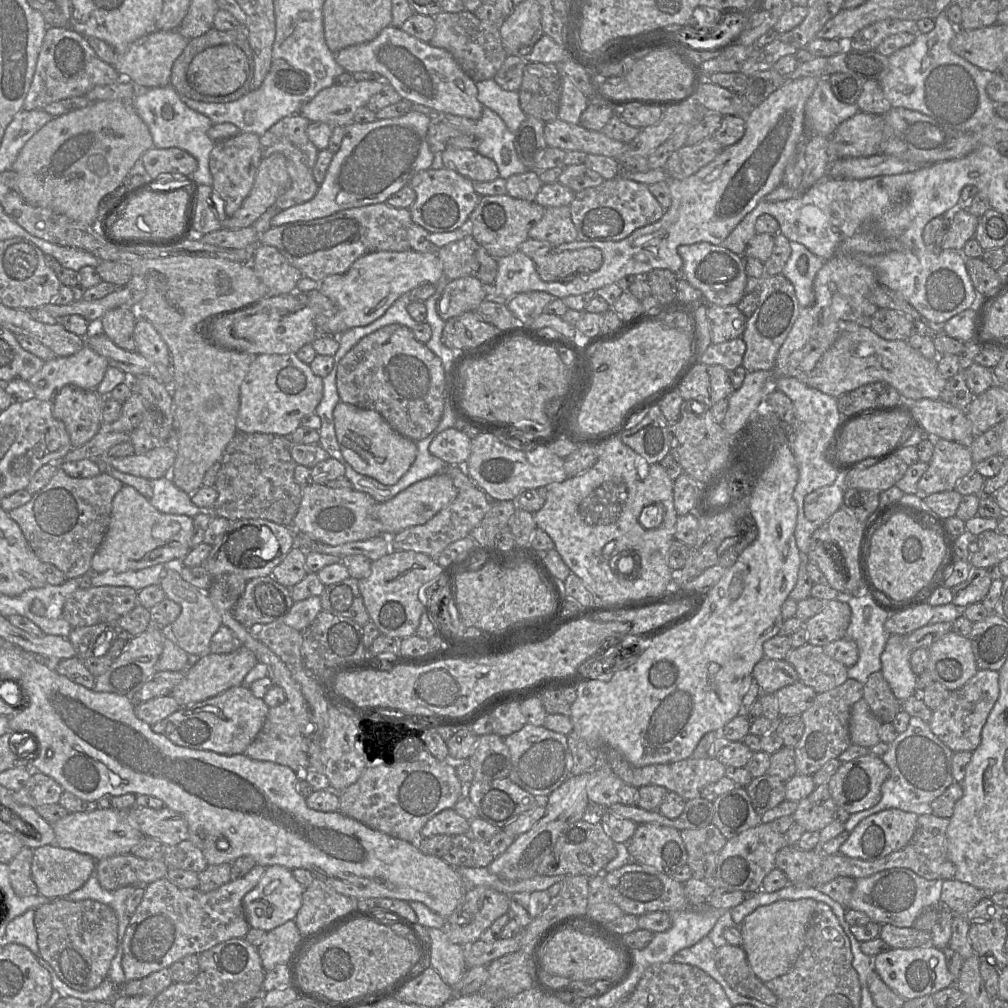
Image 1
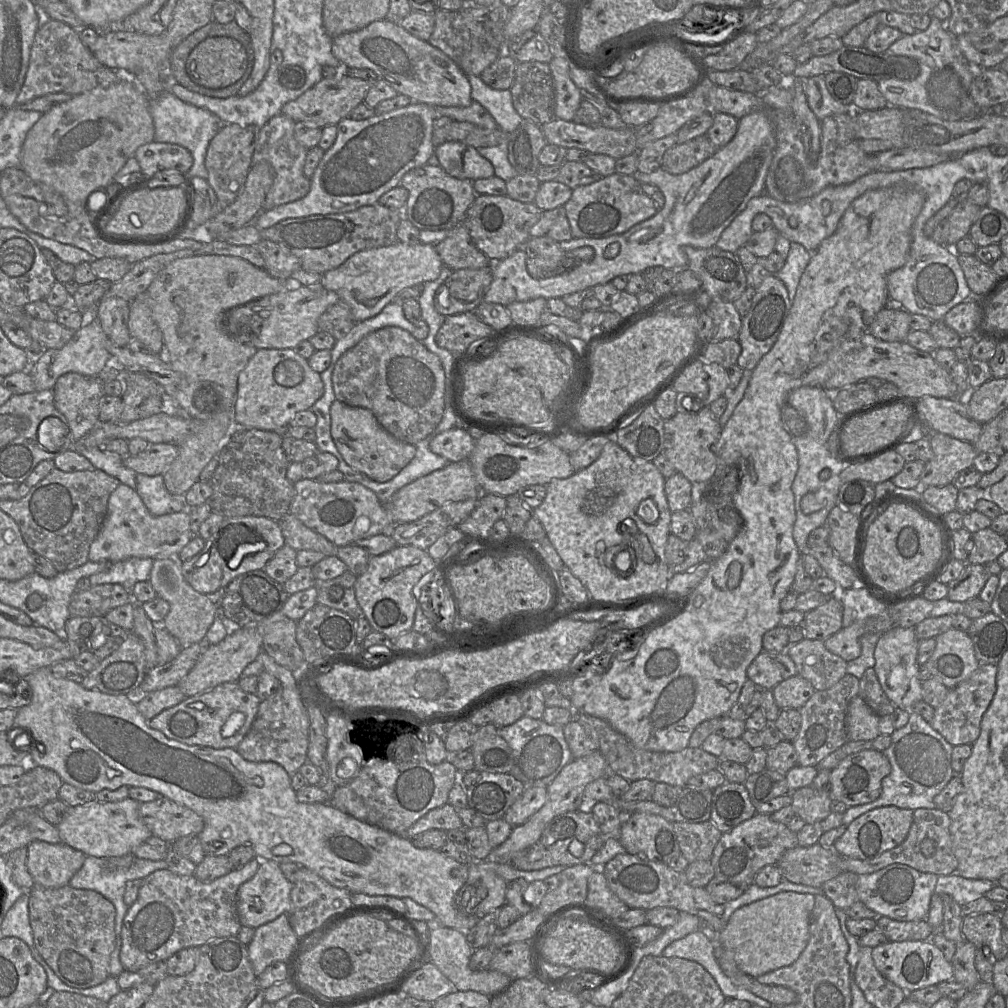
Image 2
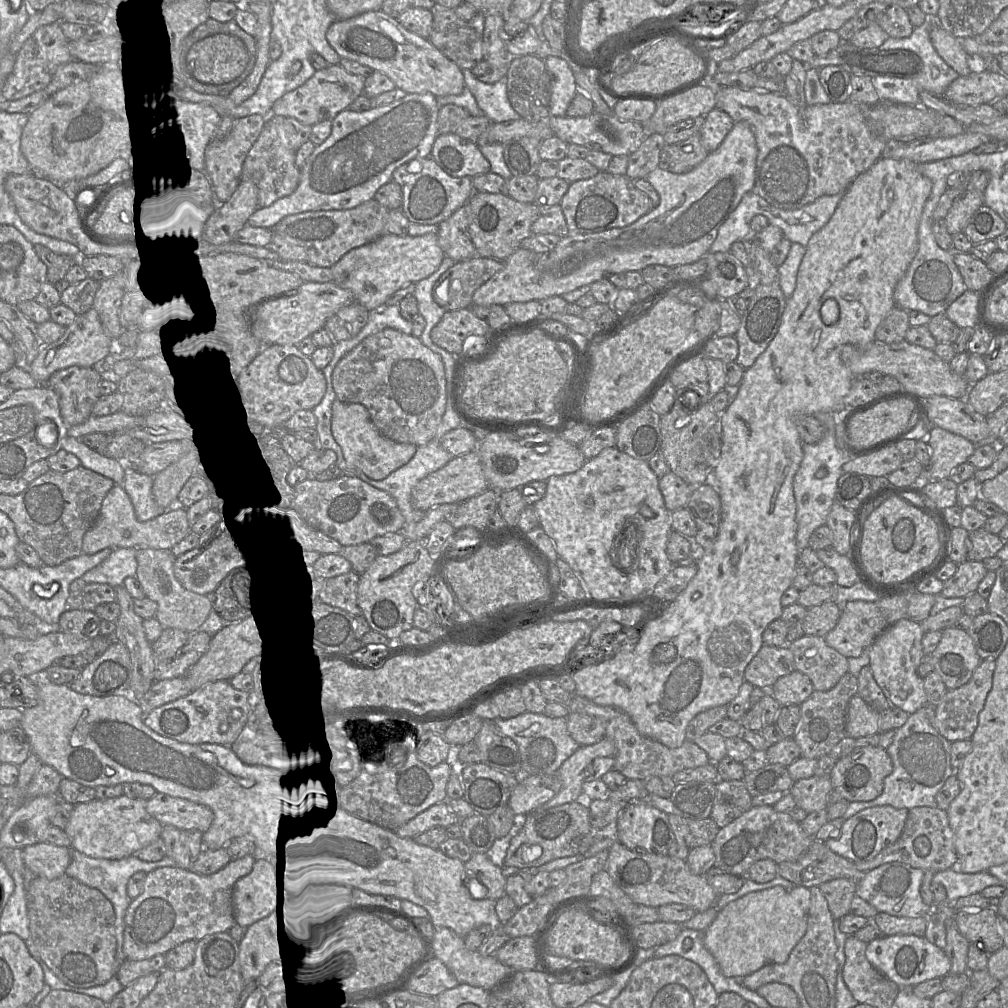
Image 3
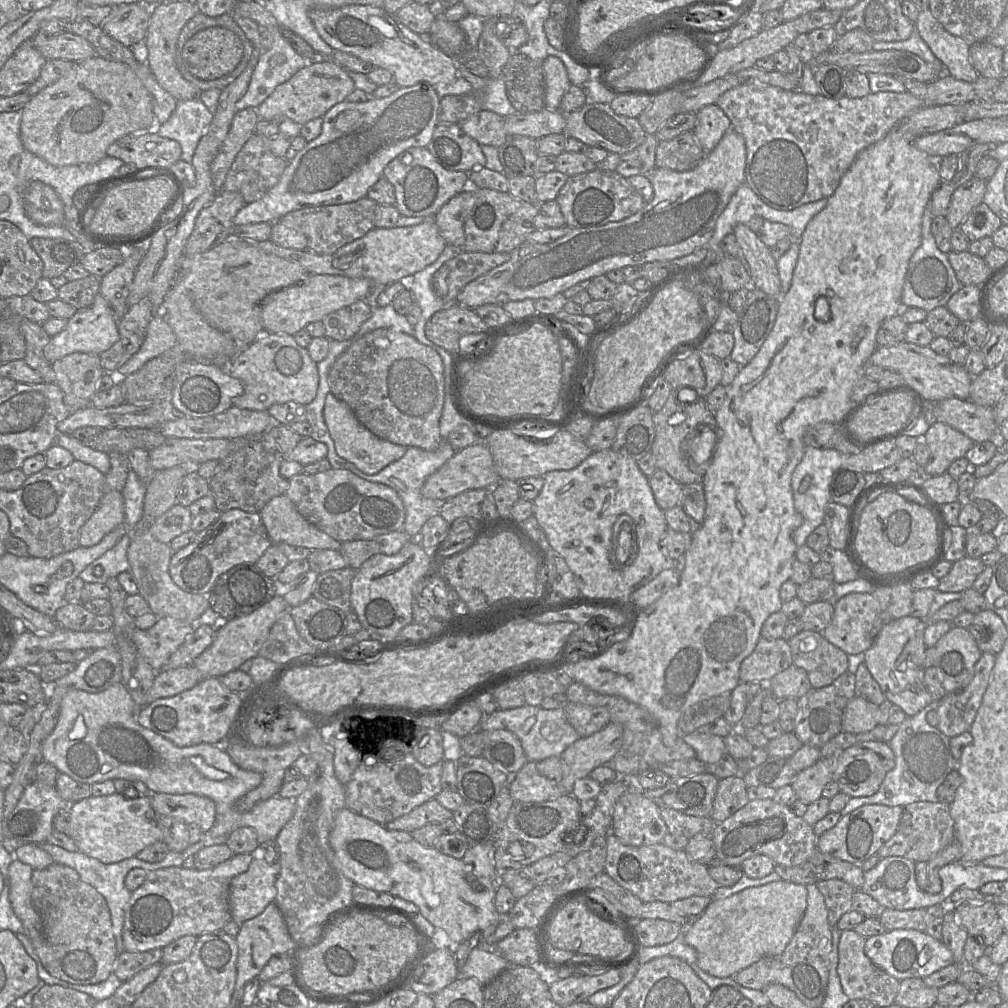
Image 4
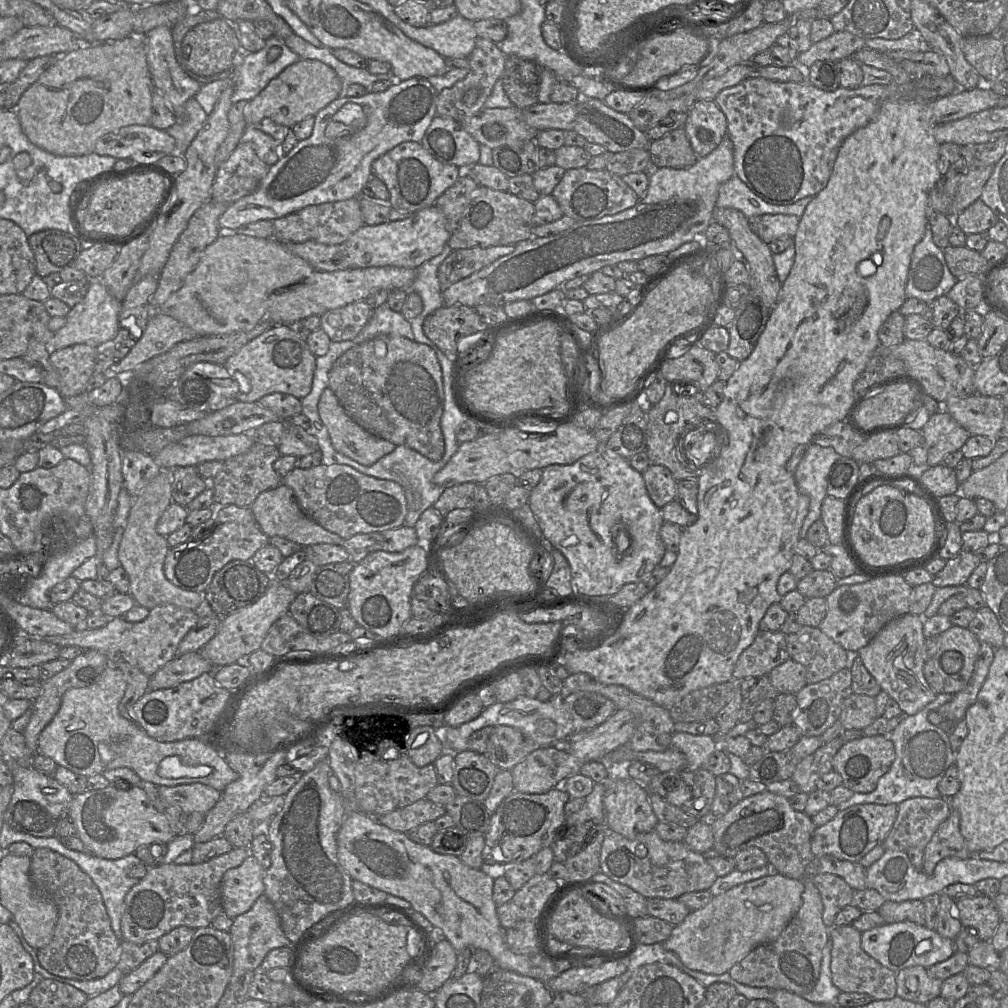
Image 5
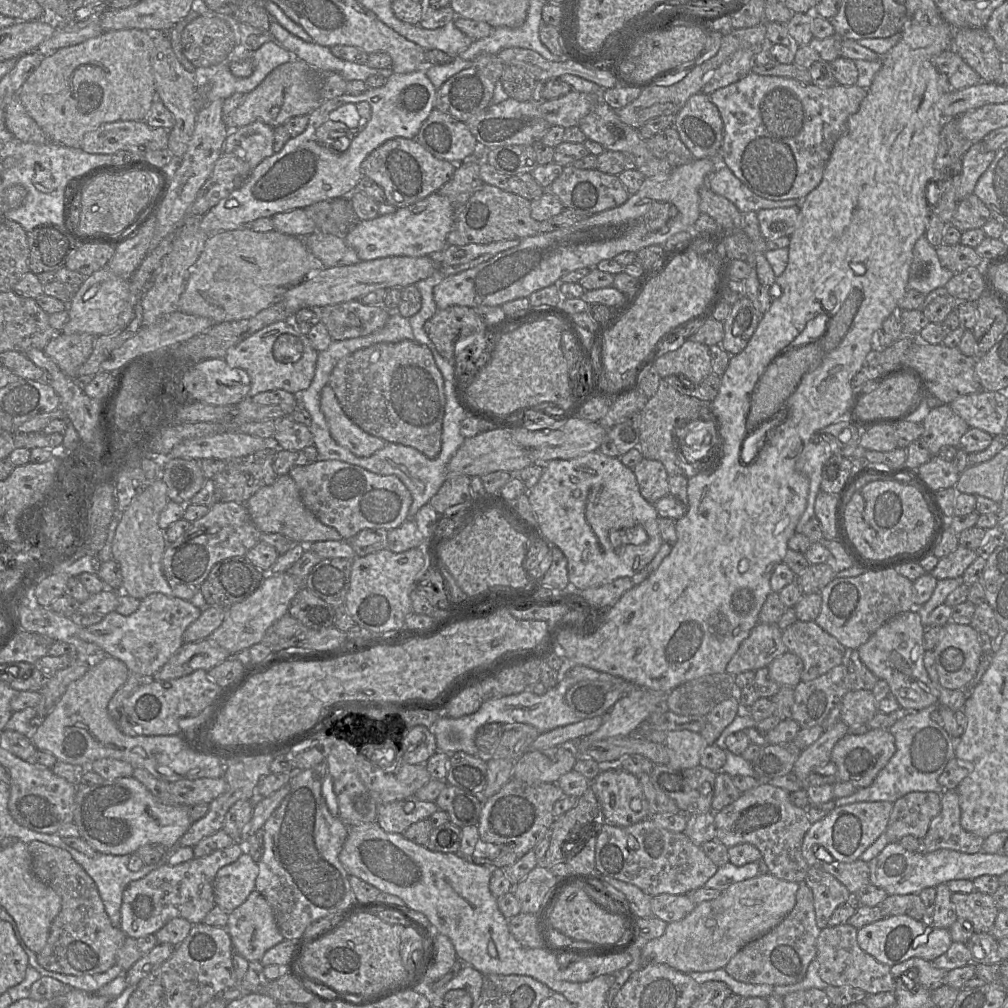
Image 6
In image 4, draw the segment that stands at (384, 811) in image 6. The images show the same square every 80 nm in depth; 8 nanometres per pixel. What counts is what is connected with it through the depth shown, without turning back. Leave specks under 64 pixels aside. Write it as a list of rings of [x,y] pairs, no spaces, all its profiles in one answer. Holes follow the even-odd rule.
[[[435,798],[414,808],[409,813],[385,824],[388,830],[411,833],[429,823],[441,823],[453,818],[453,812],[444,808]]]

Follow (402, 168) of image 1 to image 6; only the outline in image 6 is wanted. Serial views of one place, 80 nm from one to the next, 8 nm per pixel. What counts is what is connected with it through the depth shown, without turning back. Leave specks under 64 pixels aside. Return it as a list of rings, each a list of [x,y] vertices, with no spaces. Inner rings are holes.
[[[425,70],[399,74],[393,73],[384,86],[368,88],[359,95],[343,94],[331,100],[323,101],[309,115],[306,129],[299,135],[290,138],[283,148],[273,155],[263,159],[254,167],[248,179],[227,197],[221,199],[214,207],[206,212],[200,219],[201,229],[208,235],[219,232],[236,230],[240,225],[252,222],[262,217],[272,217],[277,213],[286,212],[296,208],[306,208],[317,202],[340,197],[349,197],[355,190],[358,182],[363,178],[361,163],[377,147],[387,140],[402,137],[416,139],[422,123],[435,108],[436,88],[427,77]],[[367,102],[371,107],[371,117],[367,124],[350,138],[349,147],[345,151],[335,152],[332,147],[318,142],[315,132],[324,122],[328,121],[329,114],[351,103]]]

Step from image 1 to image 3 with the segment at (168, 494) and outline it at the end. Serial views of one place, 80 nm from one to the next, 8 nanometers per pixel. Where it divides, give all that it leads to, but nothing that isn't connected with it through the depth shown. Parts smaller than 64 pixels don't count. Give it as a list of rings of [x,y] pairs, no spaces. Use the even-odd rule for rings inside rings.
[[[126,465],[122,486],[131,498],[136,517],[141,522],[152,520],[169,509],[156,503],[152,492],[153,477],[140,473],[134,466]]]

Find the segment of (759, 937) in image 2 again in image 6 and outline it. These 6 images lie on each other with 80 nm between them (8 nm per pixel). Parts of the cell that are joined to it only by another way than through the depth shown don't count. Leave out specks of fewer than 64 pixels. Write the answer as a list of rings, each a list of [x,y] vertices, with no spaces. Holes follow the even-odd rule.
[[[772,874],[734,883],[717,898],[696,905],[683,919],[668,923],[659,938],[641,942],[642,963],[664,964],[685,974],[725,968],[745,945],[768,933],[792,911],[798,888],[799,883]]]

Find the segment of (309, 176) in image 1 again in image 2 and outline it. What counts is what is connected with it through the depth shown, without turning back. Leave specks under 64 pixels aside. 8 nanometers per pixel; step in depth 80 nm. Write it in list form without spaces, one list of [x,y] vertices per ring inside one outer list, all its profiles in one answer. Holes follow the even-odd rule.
[[[280,113],[272,117],[260,128],[252,162],[256,164],[260,161],[266,161],[271,164],[275,171],[274,181],[265,197],[263,210],[269,210],[276,206],[301,199],[310,190],[310,178],[304,174],[304,164],[308,149],[296,140],[294,136],[295,123],[295,120]]]

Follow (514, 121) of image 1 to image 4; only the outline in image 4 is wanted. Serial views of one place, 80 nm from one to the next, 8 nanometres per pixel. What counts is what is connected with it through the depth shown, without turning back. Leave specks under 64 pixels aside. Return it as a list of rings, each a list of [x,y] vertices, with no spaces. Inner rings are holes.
[[[459,63],[458,73],[471,84],[473,91],[480,95],[483,110],[492,111],[503,117],[517,113],[507,97],[503,77],[492,79],[475,76]]]

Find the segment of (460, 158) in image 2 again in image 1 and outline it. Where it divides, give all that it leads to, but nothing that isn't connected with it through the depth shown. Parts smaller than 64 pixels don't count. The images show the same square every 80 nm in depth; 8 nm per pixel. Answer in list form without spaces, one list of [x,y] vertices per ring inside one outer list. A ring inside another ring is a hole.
[[[447,146],[441,153],[443,166],[473,182],[491,182],[499,177],[496,163],[473,149]]]

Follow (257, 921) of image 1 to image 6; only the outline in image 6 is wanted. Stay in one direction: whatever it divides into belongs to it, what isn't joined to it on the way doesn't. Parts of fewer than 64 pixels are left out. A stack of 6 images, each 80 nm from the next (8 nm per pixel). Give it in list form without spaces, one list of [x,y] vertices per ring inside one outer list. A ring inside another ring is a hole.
[[[247,853],[220,868],[213,882],[216,905],[226,913],[240,906],[255,890],[258,873],[258,864]]]

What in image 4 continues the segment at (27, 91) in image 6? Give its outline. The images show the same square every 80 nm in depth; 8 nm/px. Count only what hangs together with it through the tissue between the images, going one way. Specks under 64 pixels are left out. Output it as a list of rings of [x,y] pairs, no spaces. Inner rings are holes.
[[[99,55],[73,61],[72,69],[53,84],[31,97],[21,110],[21,141],[25,149],[53,166],[93,164],[107,156],[108,147],[130,133],[156,126],[148,91],[128,65]]]

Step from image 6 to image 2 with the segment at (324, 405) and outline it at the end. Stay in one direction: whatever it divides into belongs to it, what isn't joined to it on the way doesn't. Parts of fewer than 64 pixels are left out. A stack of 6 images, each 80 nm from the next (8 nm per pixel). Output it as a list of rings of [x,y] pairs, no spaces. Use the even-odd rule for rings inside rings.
[[[335,400],[330,408],[331,435],[346,463],[377,482],[396,476],[415,456],[416,445],[402,442],[385,430],[371,410]]]

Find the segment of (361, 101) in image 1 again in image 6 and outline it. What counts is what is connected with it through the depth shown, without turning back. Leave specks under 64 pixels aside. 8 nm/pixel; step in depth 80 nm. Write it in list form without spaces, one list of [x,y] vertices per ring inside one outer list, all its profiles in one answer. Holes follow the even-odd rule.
[[[296,59],[282,64],[270,72],[243,102],[226,117],[224,122],[232,130],[262,121],[271,127],[284,125],[290,118],[309,115],[322,104],[319,94],[319,72],[305,61]]]

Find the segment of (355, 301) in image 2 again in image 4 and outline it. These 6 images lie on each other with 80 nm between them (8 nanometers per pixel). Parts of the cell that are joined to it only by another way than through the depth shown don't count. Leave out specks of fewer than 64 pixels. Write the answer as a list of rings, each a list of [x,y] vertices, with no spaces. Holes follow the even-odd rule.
[[[429,216],[422,223],[413,226],[374,227],[363,237],[340,247],[333,255],[333,264],[338,270],[343,270],[341,274],[337,275],[350,278],[366,278],[372,282],[372,288],[386,287],[400,280],[407,281],[408,277],[432,264],[443,252],[446,245],[447,243],[440,234],[434,216]]]

